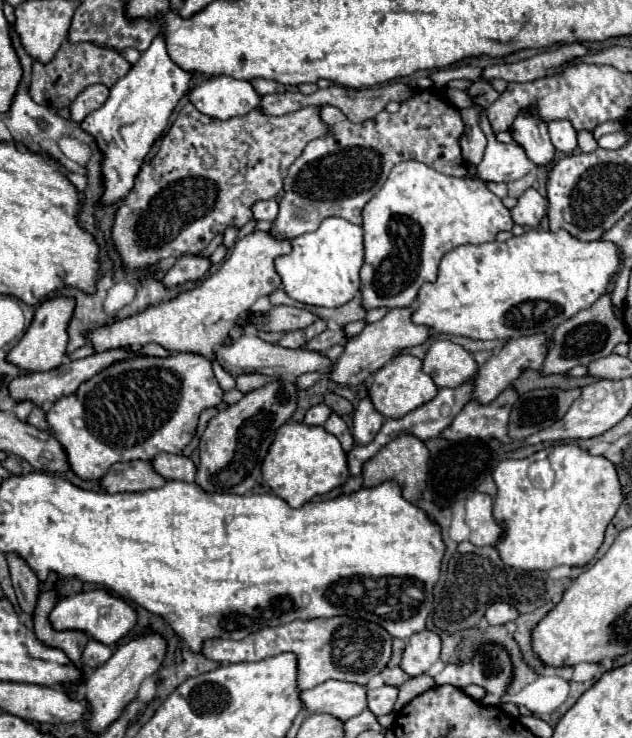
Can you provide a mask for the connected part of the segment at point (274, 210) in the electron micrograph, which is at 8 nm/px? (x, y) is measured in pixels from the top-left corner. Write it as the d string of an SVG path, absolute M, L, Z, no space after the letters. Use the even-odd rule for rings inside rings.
M262 200L262 202L254 202L252 206L252 214L256 220L274 220L278 216L278 202L276 200Z

